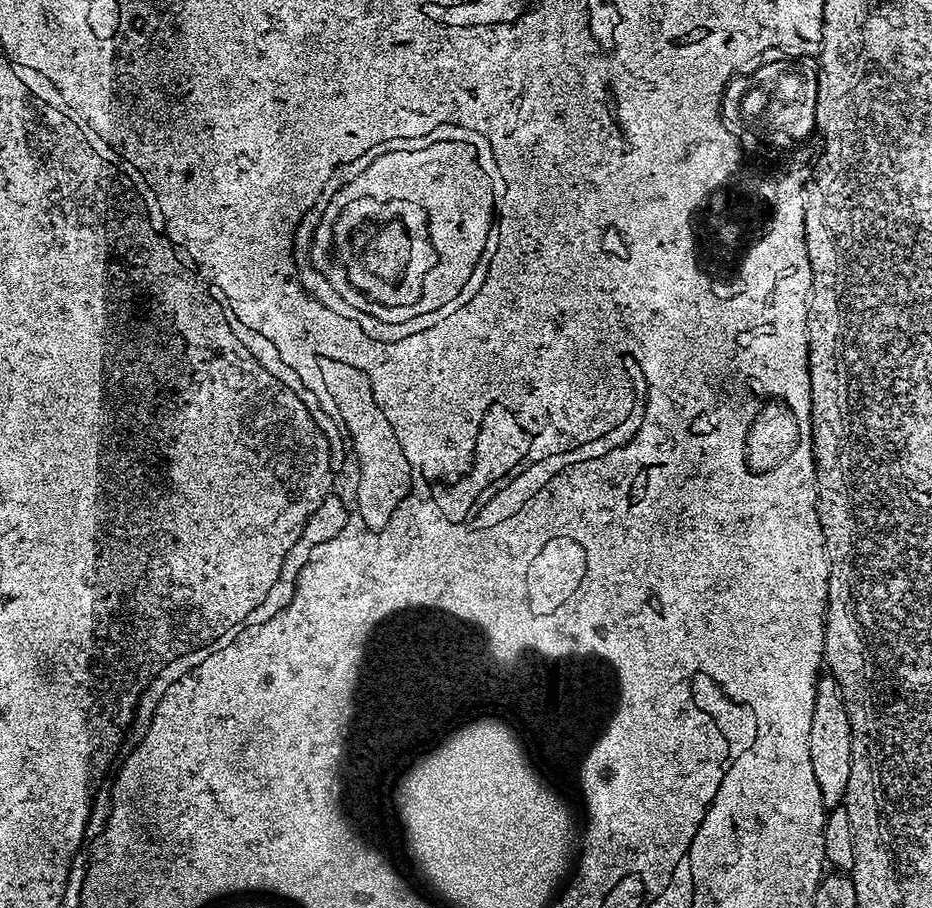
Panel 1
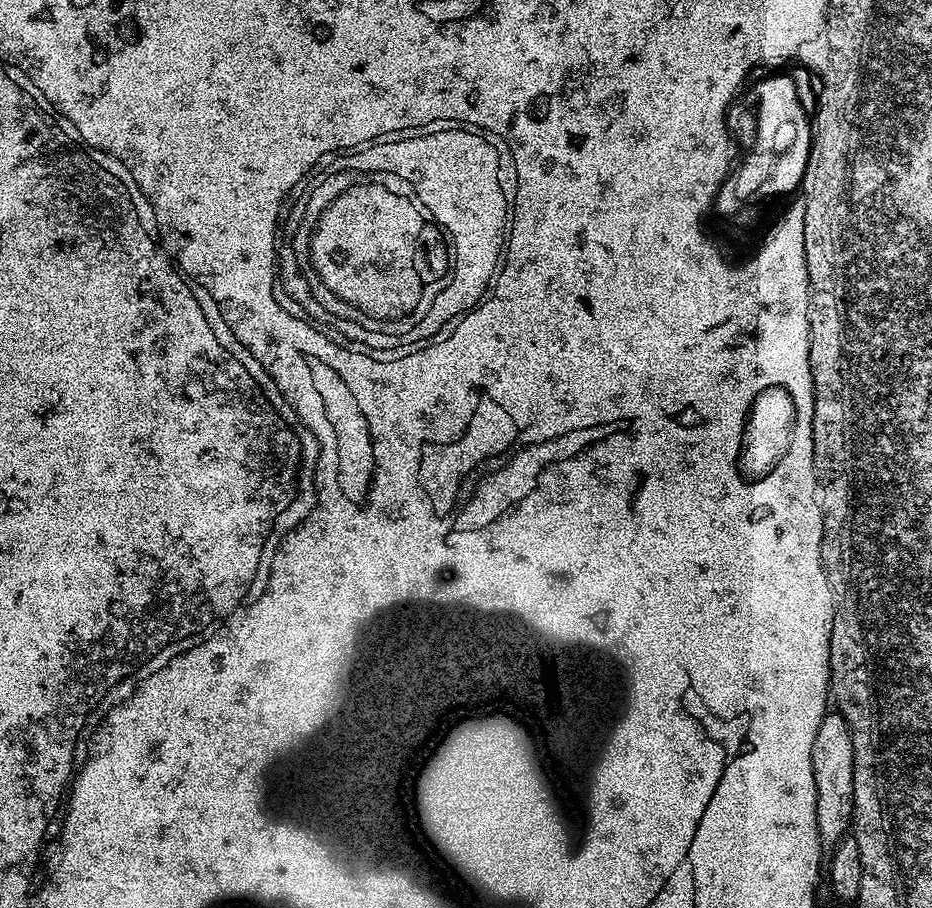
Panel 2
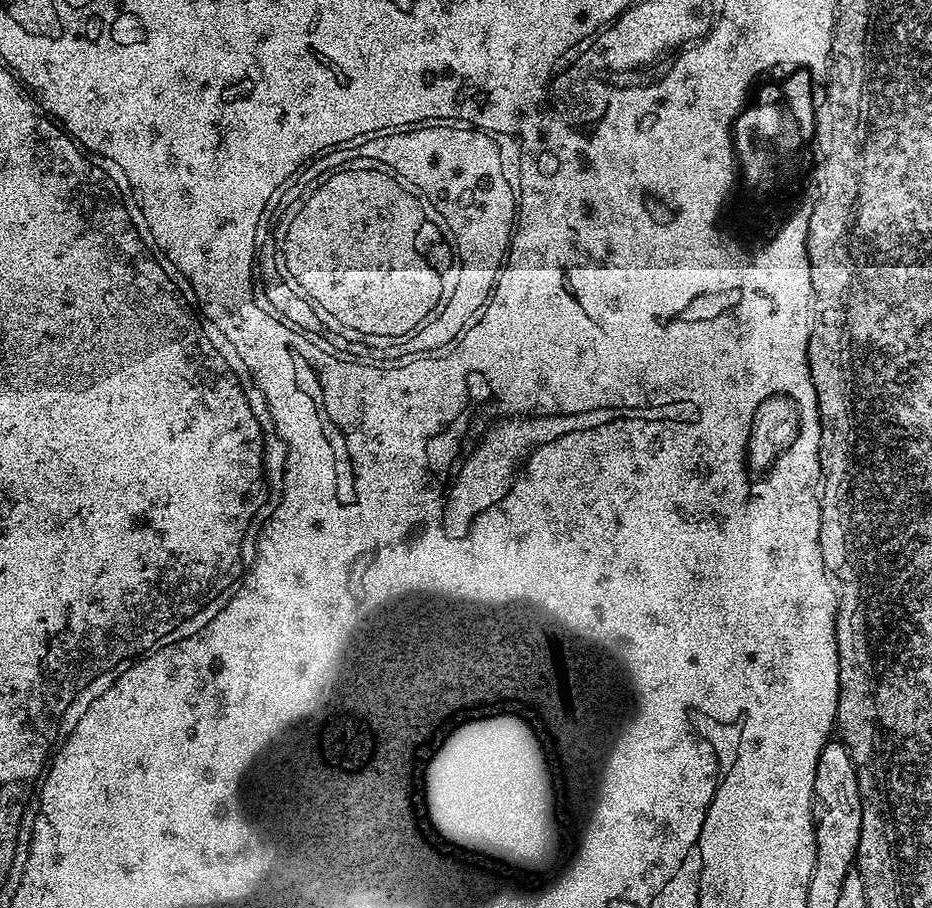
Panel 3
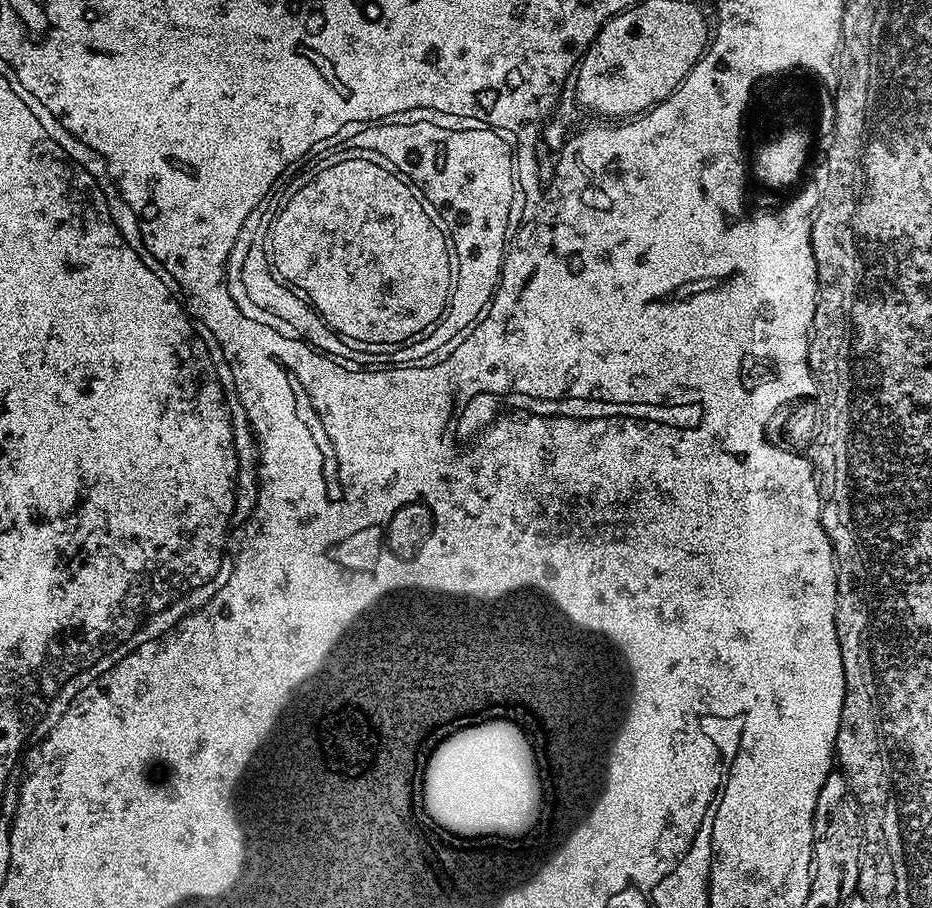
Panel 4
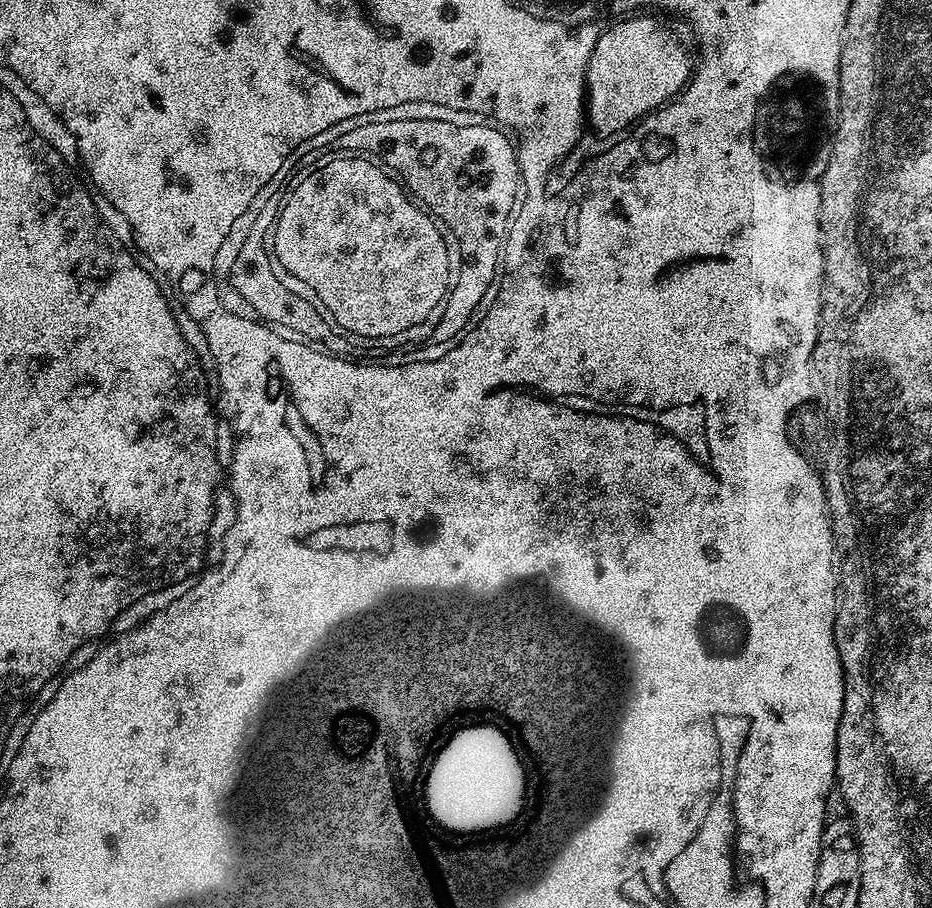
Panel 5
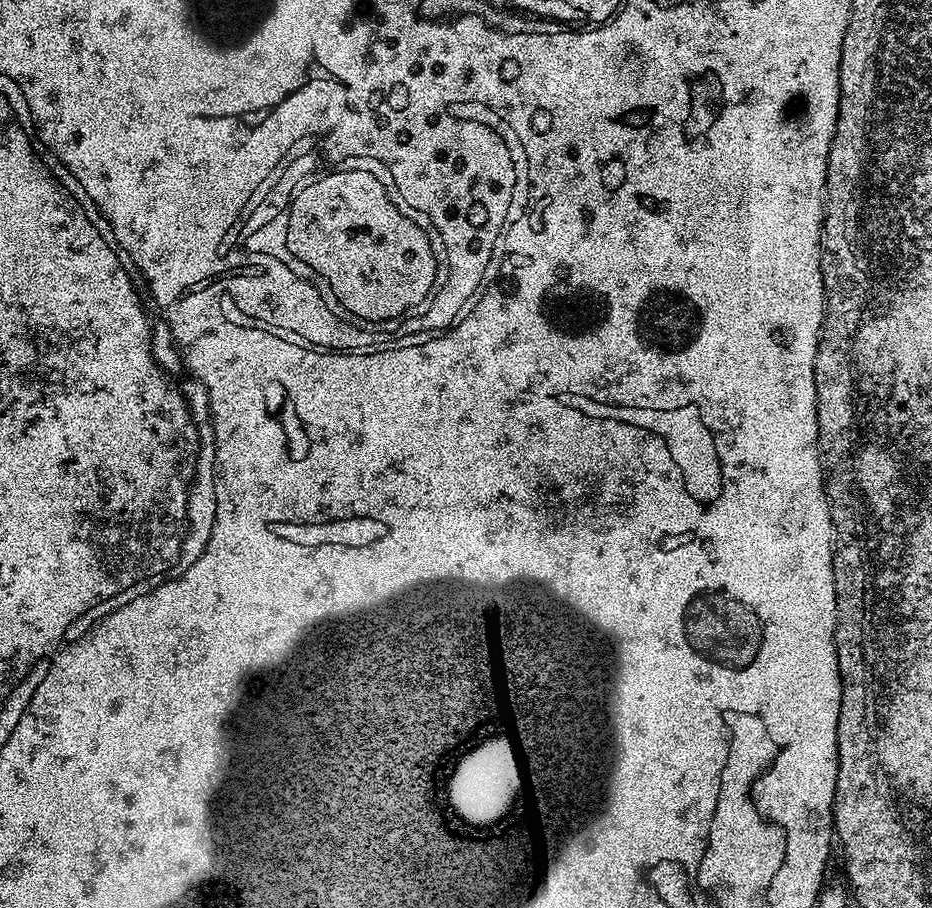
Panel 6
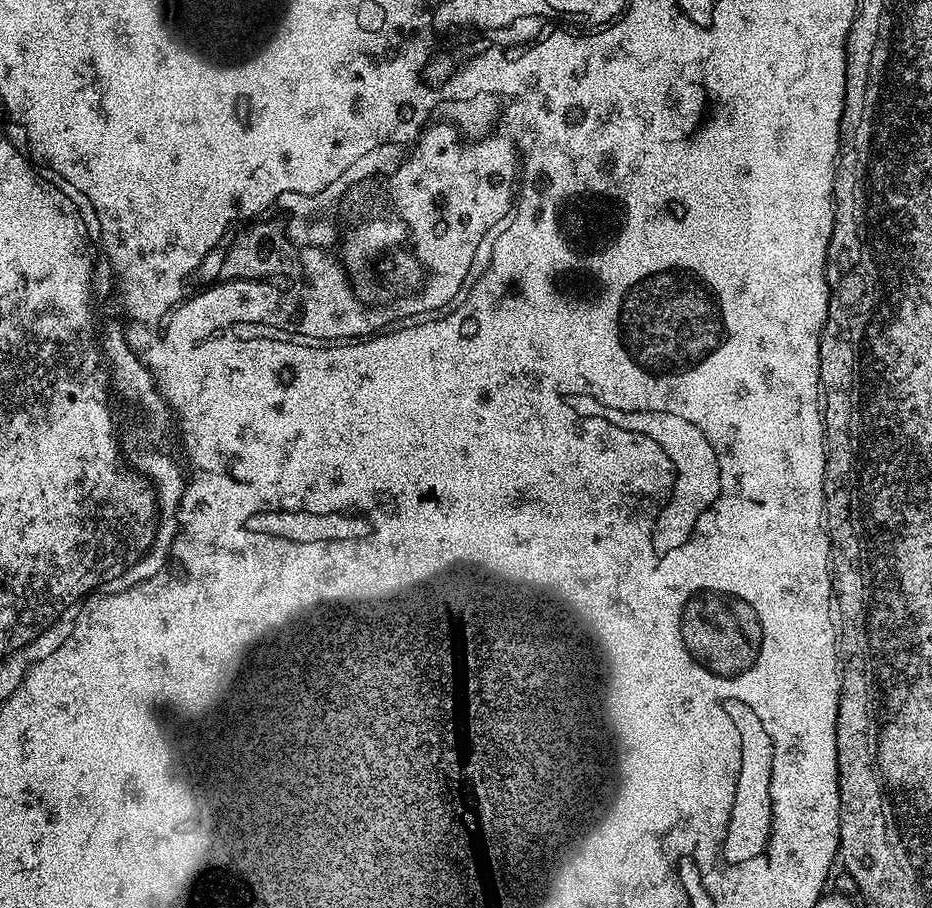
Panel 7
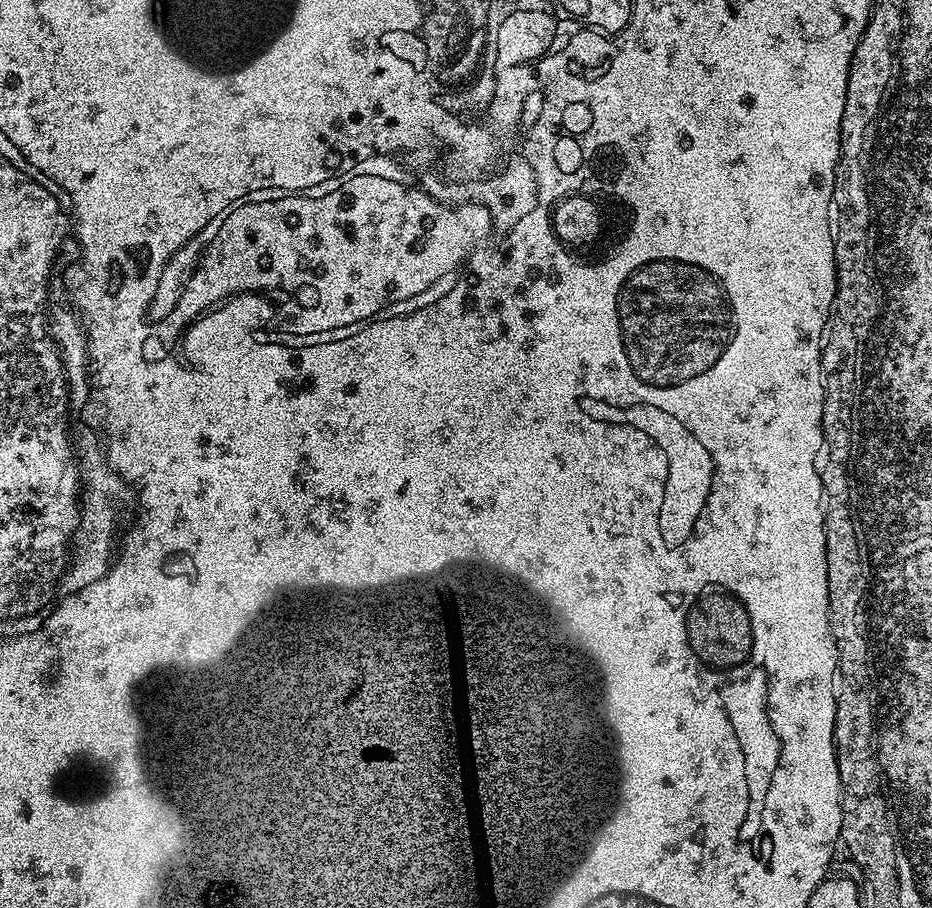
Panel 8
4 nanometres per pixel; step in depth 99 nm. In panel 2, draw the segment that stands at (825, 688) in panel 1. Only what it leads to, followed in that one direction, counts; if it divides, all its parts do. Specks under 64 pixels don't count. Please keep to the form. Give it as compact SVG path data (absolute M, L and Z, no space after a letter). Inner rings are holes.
M835 710L824 715L822 726L818 726L818 734L814 734L812 769L816 787L816 817L820 843L824 846L834 846L839 840L849 835L854 814L854 798L852 797L854 794L854 742L846 718L842 718Z

